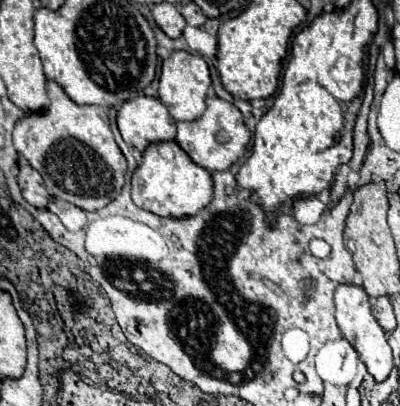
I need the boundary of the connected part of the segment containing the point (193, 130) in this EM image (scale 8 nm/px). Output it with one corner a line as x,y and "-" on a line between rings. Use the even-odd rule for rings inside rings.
206,97
206,111
202,117
194,119
194,121
180,121
178,123
178,135
176,135
176,143
180,145
180,149
184,149
184,153
188,153
188,157
210,171
226,171
232,163
236,163
240,159
240,155
246,151
246,145
250,141
250,131
244,125
244,117
240,113
240,109
220,97

